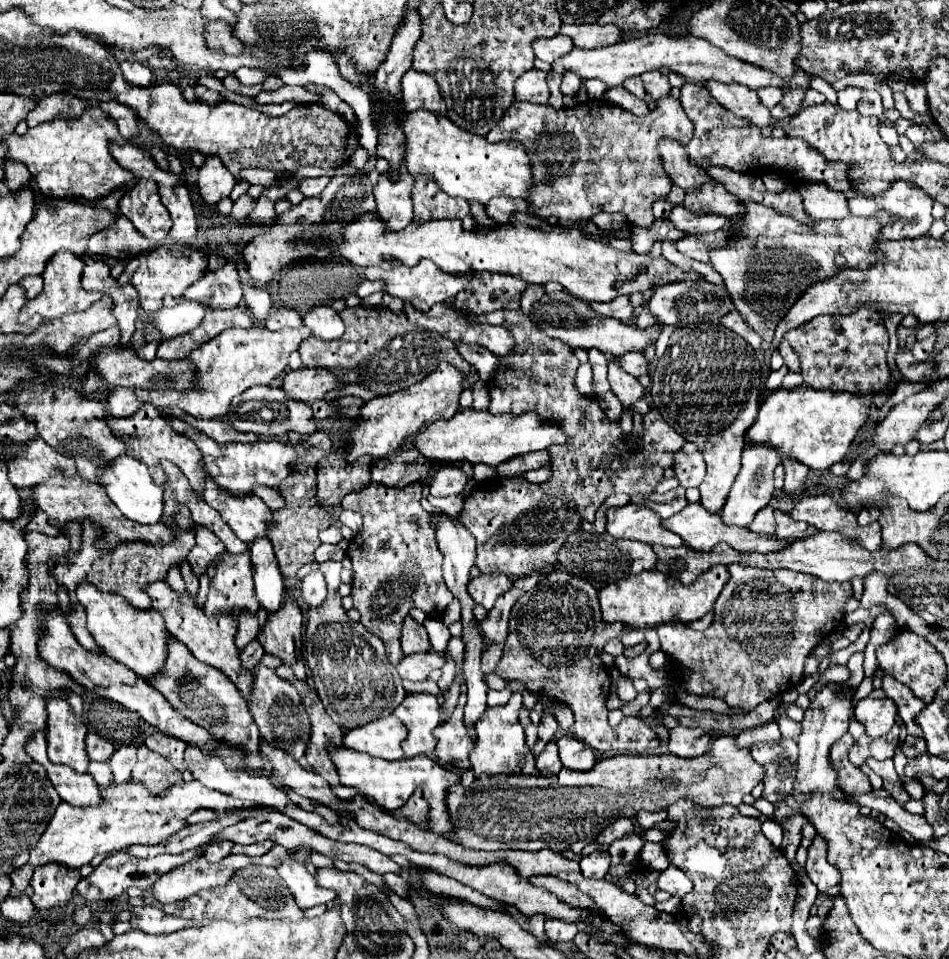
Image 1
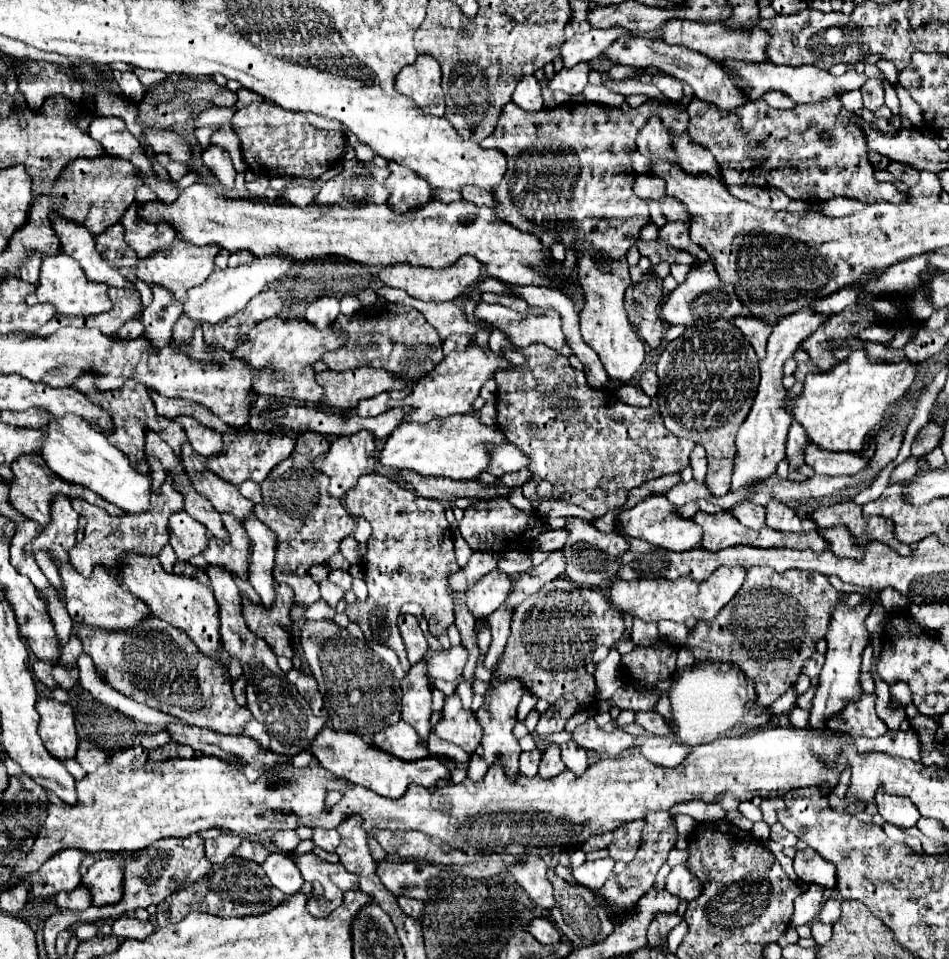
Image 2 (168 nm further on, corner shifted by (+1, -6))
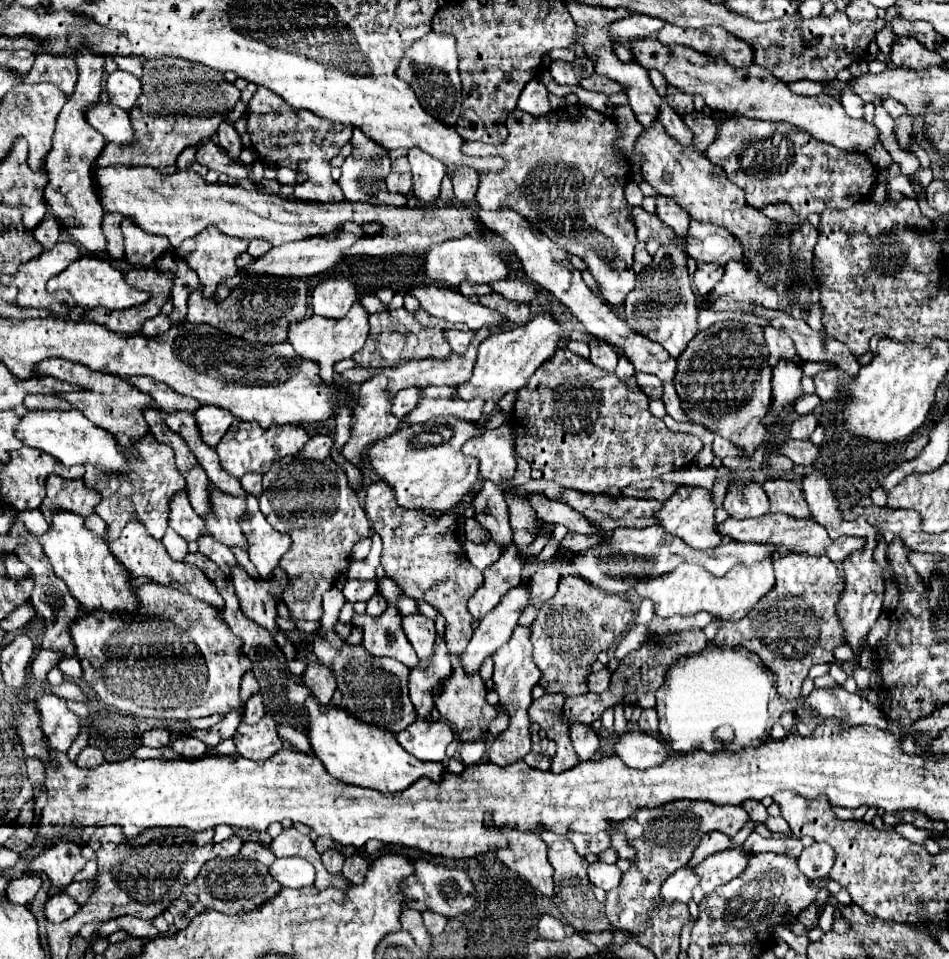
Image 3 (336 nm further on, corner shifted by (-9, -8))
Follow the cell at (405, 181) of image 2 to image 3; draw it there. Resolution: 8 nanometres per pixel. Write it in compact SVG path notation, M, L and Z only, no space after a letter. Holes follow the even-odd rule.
M418 148L408 152L408 162L414 176L412 196L422 204L434 204L440 196L440 182L446 176L444 164Z

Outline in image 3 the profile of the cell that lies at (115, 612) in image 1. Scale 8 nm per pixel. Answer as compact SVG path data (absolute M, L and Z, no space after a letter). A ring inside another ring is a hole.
M58 512L52 520L52 528L44 538L40 538L44 554L50 558L52 568L58 578L62 578L70 594L80 602L84 612L104 610L104 612L134 612L140 608L136 590L130 586L128 570L108 552L104 538L94 536L84 528L84 518L72 512Z

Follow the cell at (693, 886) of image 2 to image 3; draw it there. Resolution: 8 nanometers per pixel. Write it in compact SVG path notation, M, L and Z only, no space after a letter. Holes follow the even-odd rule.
M722 850L708 856L700 866L696 866L696 876L700 876L700 888L708 896L716 886L722 886L736 878L748 862L748 854L742 850Z

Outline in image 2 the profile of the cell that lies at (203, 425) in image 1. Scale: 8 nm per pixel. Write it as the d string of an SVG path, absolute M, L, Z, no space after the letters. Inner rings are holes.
M150 388L150 396L156 404L156 410L160 416L166 416L170 420L174 420L180 414L188 414L188 416L196 416L202 422L206 422L206 426L214 426L220 432L230 432L232 428L228 424L224 424L216 414L212 414L212 410L208 410L202 404L196 404L192 400L180 400L180 398L166 398L162 394L158 394L156 390Z

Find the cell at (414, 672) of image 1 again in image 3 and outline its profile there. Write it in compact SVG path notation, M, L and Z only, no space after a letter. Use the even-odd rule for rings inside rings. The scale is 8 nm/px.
M518 586L512 588L512 592L508 592L508 596L504 596L504 600L500 600L500 604L480 620L478 628L472 634L472 640L460 656L464 672L478 674L482 662L508 642L512 630L516 628L518 616L526 606L528 592L524 586Z

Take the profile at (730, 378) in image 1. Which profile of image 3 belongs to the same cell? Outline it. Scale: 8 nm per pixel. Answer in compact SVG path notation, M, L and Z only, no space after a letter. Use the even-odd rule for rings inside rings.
M726 320L700 330L692 338L692 344L678 356L674 386L688 420L690 414L694 414L692 408L696 408L700 412L700 424L734 442L742 450L742 458L750 460L766 436L762 418L772 402L770 378L772 368L768 364L762 328Z

